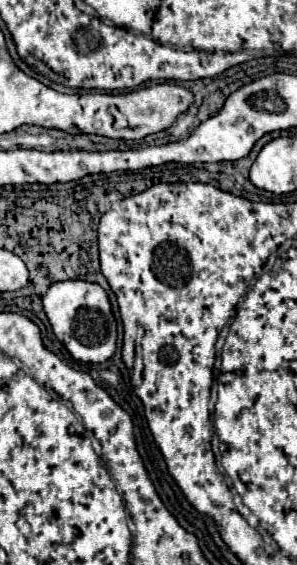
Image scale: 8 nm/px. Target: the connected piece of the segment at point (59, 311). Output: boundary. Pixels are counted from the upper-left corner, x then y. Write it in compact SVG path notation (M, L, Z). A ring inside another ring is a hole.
M85 280L55 282L43 296L43 312L49 318L55 338L69 350L75 360L101 364L113 356L117 340L117 322L113 318L109 298L99 284Z

